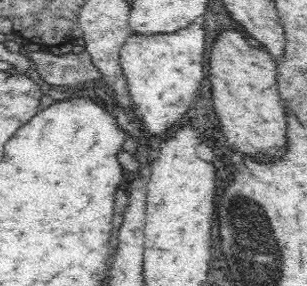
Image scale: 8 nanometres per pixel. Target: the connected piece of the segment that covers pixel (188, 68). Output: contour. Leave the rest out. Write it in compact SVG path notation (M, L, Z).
M191 22L175 32L139 33L131 30L118 51L131 105L141 120L144 133L163 138L179 123L205 76L201 72L205 64L203 28Z

